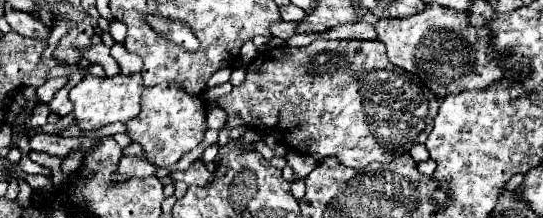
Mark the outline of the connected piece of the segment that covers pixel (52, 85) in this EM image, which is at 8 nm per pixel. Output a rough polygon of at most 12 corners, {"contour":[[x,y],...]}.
{"contour":[[66,76],[48,79],[36,89],[40,101],[48,104],[64,87]]}

